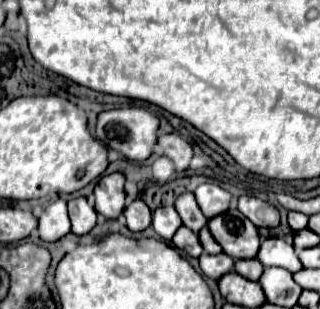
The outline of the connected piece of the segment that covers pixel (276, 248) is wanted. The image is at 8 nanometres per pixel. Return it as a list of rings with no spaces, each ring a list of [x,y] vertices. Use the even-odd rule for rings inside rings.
[[[270,237],[262,241],[258,259],[264,267],[282,267],[282,269],[288,269],[290,273],[296,273],[302,269],[302,263],[296,257],[294,247],[278,237]]]

